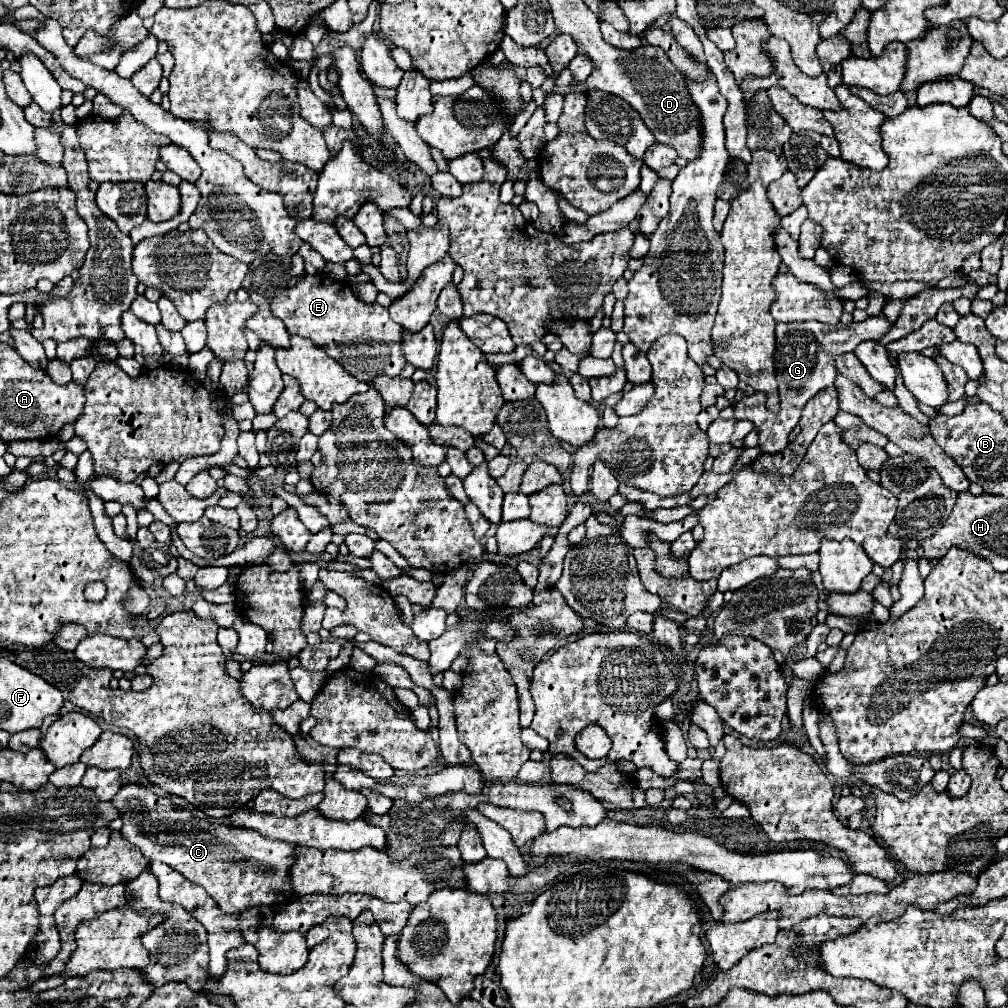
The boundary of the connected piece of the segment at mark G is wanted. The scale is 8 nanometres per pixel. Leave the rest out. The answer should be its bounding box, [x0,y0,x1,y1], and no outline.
[735,316,891,454]

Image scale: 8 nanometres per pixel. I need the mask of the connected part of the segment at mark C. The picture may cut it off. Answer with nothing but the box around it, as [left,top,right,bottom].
[111,786,297,914]

